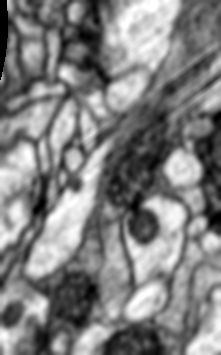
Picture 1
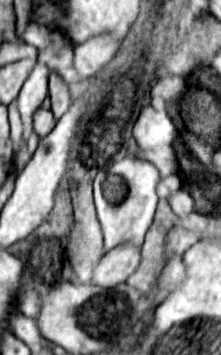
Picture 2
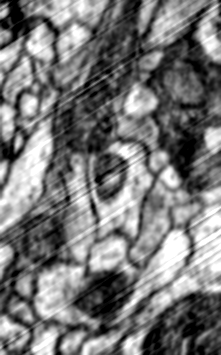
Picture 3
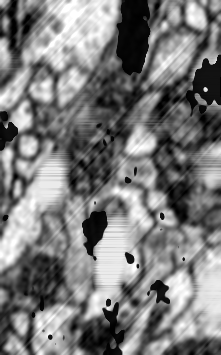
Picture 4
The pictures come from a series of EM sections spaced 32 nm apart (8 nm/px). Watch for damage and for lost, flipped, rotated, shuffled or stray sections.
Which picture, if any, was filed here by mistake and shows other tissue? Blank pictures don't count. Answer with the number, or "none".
none

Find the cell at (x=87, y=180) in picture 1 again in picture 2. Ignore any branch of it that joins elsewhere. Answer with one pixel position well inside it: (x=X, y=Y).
(x=34, y=192)

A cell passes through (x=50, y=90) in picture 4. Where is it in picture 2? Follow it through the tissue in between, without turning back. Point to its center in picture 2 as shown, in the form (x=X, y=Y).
(x=59, y=56)

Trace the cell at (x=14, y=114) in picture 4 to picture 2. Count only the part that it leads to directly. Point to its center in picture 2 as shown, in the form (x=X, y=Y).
(x=35, y=90)

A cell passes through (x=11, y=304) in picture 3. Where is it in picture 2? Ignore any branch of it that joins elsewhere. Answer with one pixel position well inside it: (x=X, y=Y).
(x=24, y=328)

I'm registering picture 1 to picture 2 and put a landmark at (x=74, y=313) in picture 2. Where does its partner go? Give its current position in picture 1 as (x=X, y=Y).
(x=102, y=350)

